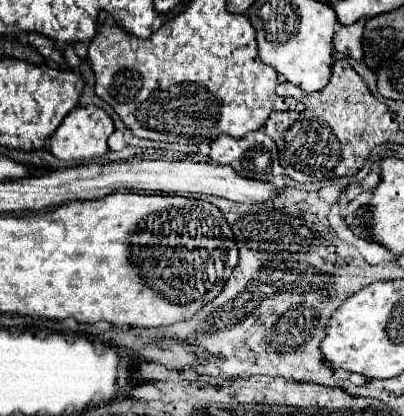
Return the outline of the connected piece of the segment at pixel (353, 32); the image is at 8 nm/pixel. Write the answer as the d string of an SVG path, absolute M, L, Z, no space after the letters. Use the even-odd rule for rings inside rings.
M359 19L353 25L341 25L333 37L333 45L339 53L361 59L363 57L363 27L367 19Z

